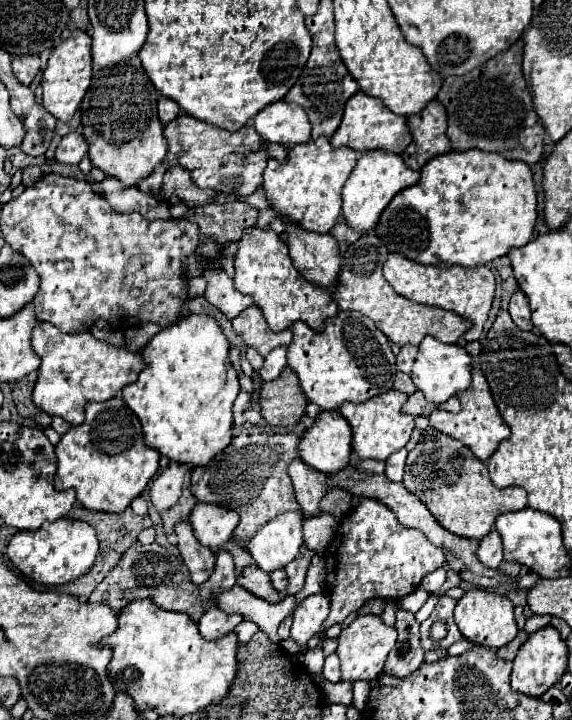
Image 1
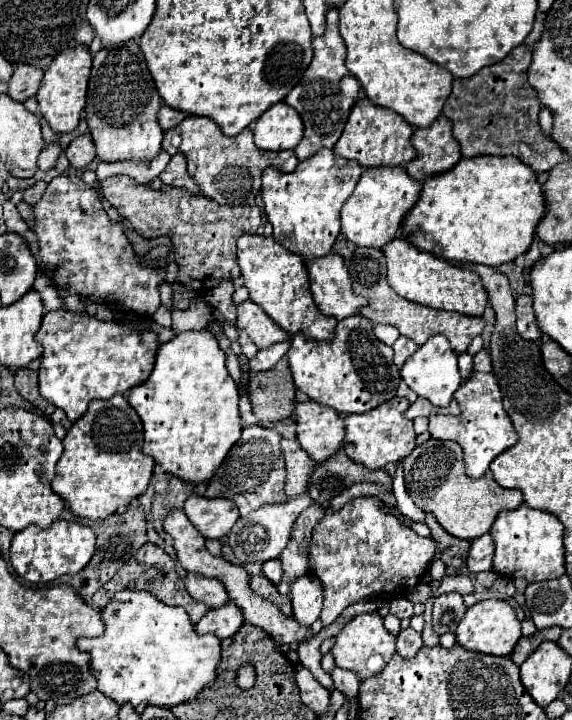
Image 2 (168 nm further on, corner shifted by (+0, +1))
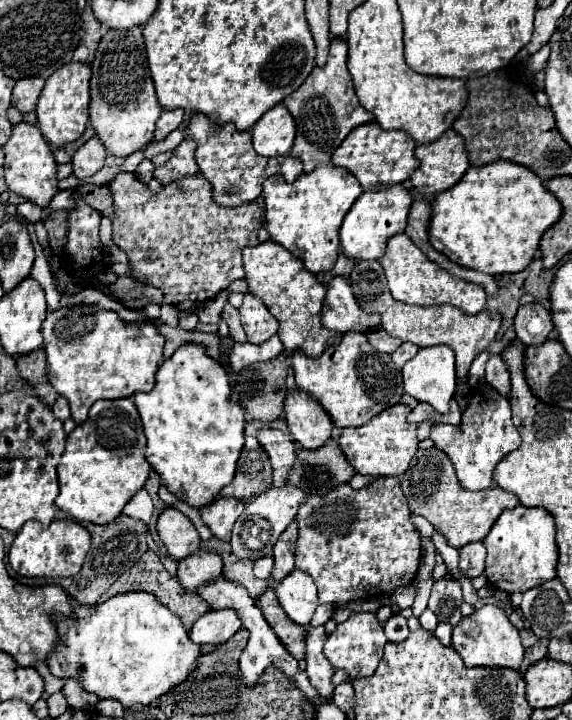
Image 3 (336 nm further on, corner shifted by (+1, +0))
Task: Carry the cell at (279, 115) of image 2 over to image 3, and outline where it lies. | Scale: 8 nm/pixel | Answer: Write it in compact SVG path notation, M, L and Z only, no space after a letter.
M276 105L268 113L264 113L264 117L260 117L260 121L256 121L250 131L256 153L264 157L276 157L286 155L292 149L296 123L288 109L284 109L284 105Z

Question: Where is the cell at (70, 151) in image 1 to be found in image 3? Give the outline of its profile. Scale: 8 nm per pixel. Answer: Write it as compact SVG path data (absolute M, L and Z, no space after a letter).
M92 137L72 157L74 175L78 179L92 177L104 165L104 157L106 157L106 149L100 145L98 137Z

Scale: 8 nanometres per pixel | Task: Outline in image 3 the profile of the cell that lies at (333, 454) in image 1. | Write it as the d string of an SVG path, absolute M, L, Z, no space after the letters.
M292 391L286 395L284 417L294 441L298 441L302 449L318 449L332 439L334 423L330 415L304 391Z

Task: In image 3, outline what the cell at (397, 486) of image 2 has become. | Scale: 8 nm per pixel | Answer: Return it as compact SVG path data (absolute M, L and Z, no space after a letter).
M434 531L432 535L432 543L436 545L436 551L444 557L444 563L448 569L452 569L454 577L460 577L460 571L458 571L458 551L454 547L448 545L448 541L442 537L440 531Z

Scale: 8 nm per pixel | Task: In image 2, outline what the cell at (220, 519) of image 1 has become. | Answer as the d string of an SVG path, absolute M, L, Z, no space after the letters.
M191 494L183 510L193 522L193 526L205 538L213 540L227 536L239 518L237 506L227 498L205 498L199 494Z

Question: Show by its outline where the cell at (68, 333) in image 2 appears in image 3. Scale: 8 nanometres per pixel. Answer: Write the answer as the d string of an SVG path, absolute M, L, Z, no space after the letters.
M72 305L50 311L42 325L48 359L48 383L66 397L72 419L84 423L88 409L98 399L130 397L136 391L150 391L162 361L164 337L150 321L126 323L114 311L92 311L90 305Z

